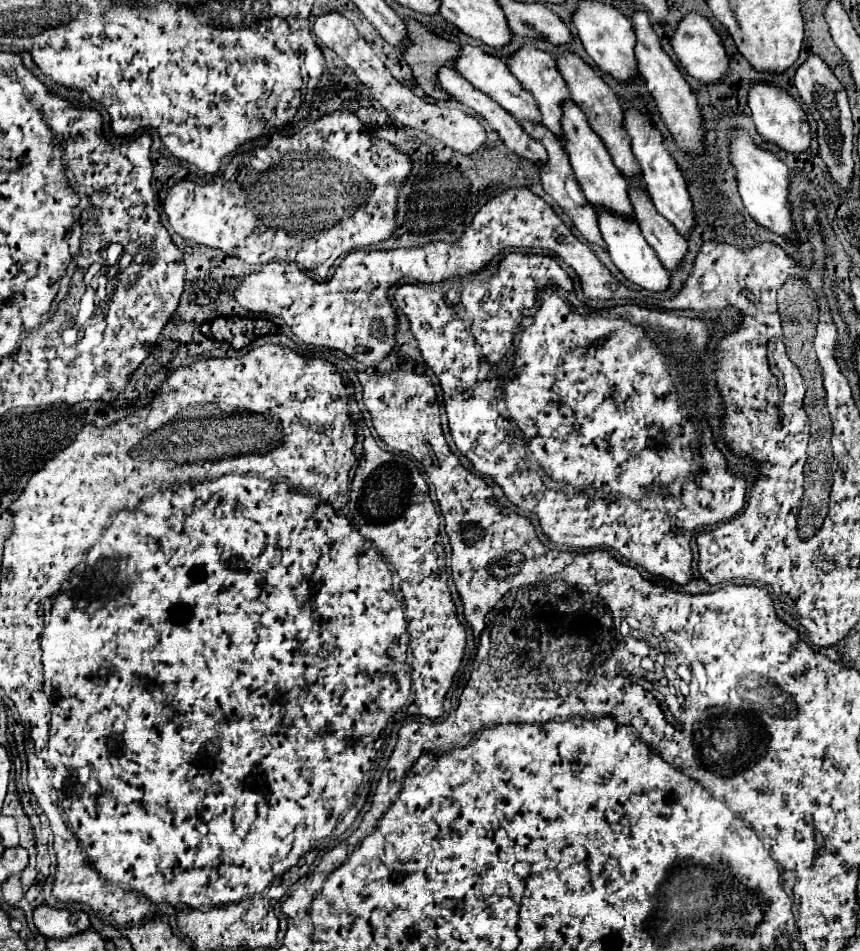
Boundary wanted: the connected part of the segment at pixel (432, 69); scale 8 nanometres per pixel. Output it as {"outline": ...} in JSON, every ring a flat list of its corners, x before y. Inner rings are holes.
{"outline":[[408,20,408,30,412,36,412,48,404,50,404,58,410,64,416,84,436,100,448,100,448,94,438,82,438,70,442,66,454,68,456,58,460,56,460,44,448,42,432,32,428,32,416,20]]}

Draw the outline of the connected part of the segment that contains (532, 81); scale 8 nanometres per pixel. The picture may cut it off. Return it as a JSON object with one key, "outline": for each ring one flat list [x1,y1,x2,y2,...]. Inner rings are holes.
{"outline":[[522,46,514,56,508,58,508,68,514,76,518,76,520,84,524,84,524,88,528,88,528,92,532,92,532,96,536,96,538,104,540,104,540,112,542,112,542,124,558,138,564,140,564,132,562,132,562,106,564,102,572,100,566,80,560,76,556,62,550,54,534,48,534,46]]}

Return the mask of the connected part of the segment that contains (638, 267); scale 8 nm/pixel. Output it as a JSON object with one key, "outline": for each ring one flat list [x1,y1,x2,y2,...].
{"outline":[[598,212,598,224,600,224,600,232,604,236,604,242,608,244,608,254,612,258,612,262,630,282,634,282,646,290,652,290,652,292,668,290,670,274,668,274,668,270,664,270,656,252,648,246,648,242,644,240,644,236,634,220,624,220,624,216,612,216,610,212]]}

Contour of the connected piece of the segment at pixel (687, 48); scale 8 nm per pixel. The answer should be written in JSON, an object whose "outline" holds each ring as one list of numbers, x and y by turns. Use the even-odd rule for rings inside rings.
{"outline":[[688,14,684,16,684,20,678,24,674,36,672,36,672,48,676,52,676,56,680,58,684,70,694,76,698,82,702,84,718,84,728,76,728,54,724,50,724,44,720,40,720,36,716,34,716,30,712,28,712,24,702,18,700,14]]}

